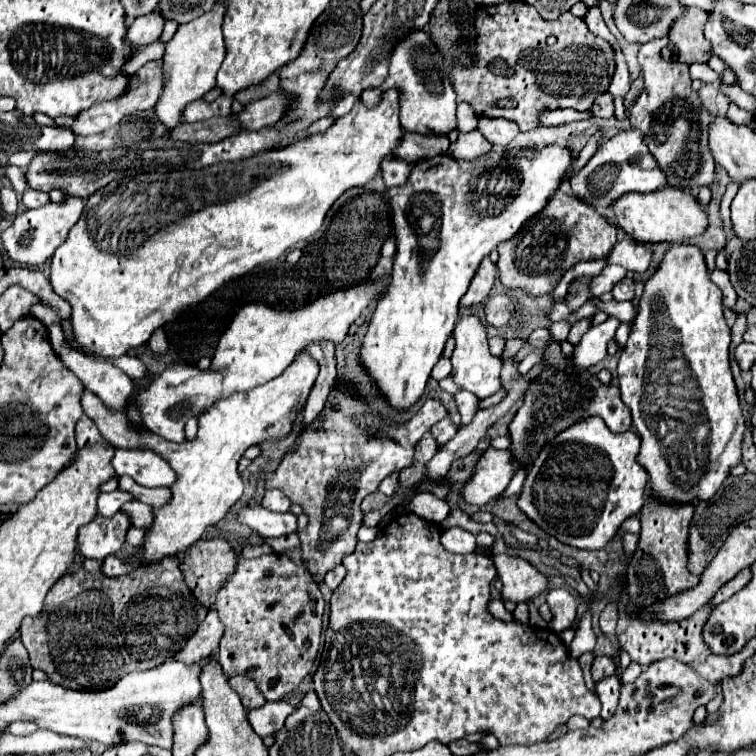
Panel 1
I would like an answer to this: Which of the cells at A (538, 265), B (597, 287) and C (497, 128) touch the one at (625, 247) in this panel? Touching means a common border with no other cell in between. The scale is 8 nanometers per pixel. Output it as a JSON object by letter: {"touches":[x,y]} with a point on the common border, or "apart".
{"A":{"touches":[612,246]},"B":{"touches":[620,265]},"C":"apart"}

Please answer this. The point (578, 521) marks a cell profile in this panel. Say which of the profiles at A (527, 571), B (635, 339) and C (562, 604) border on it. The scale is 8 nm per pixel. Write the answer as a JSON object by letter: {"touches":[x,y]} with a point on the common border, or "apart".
{"A":"apart","B":{"touches":[637,460]},"C":"apart"}

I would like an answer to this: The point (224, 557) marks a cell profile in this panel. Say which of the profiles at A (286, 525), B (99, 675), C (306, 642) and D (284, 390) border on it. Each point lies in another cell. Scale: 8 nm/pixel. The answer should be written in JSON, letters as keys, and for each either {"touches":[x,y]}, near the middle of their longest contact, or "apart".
{"A":"apart","B":{"touches":[189,587]},"C":{"touches":[226,581]},"D":{"touches":[189,546]}}

